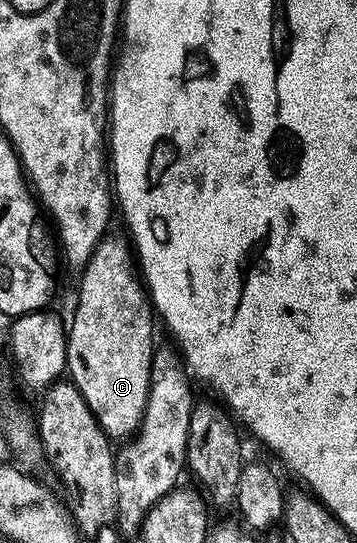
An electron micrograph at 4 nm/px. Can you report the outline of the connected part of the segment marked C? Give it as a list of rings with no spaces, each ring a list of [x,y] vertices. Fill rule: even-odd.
[[[107,235],[106,239],[98,245],[98,249],[94,252],[94,257],[90,260],[90,265],[81,273],[82,289],[78,292],[78,309],[74,312],[74,325],[71,323],[68,328],[68,339],[70,341],[68,348],[68,376],[75,387],[78,388],[80,394],[83,395],[85,402],[91,408],[92,414],[98,419],[107,436],[114,442],[119,442],[119,440],[126,442],[137,436],[148,410],[150,383],[152,382],[152,370],[154,369],[154,353],[156,351],[156,345],[154,345],[154,320],[156,324],[156,313],[153,304],[150,302],[150,293],[140,275],[140,269],[136,263],[136,253],[129,239],[122,237],[121,240],[120,237],[114,235]]]

